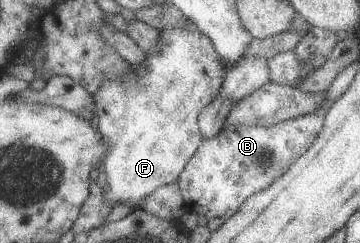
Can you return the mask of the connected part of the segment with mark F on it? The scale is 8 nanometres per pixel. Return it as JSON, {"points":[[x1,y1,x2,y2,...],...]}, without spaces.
{"points":[[186,21,186,27,163,29,153,50,145,54,141,62,130,66,131,72,104,78,99,90,93,93,97,130,107,147,101,159,108,183,103,200,110,205,115,201,137,204,156,188,175,182,203,140,197,126,198,114,218,95,227,70,210,39,201,34,192,22]]}

